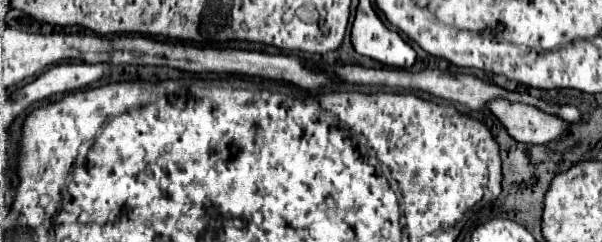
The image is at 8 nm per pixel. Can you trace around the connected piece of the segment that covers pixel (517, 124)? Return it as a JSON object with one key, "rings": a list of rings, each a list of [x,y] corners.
{"rings":[[[492,99],[492,103],[488,103],[488,109],[506,127],[510,137],[514,137],[520,143],[544,145],[544,143],[550,143],[550,141],[562,137],[568,131],[566,121],[562,121],[560,117],[550,115],[546,111],[538,111],[538,107],[528,107],[526,103],[508,103],[508,99]]]}

